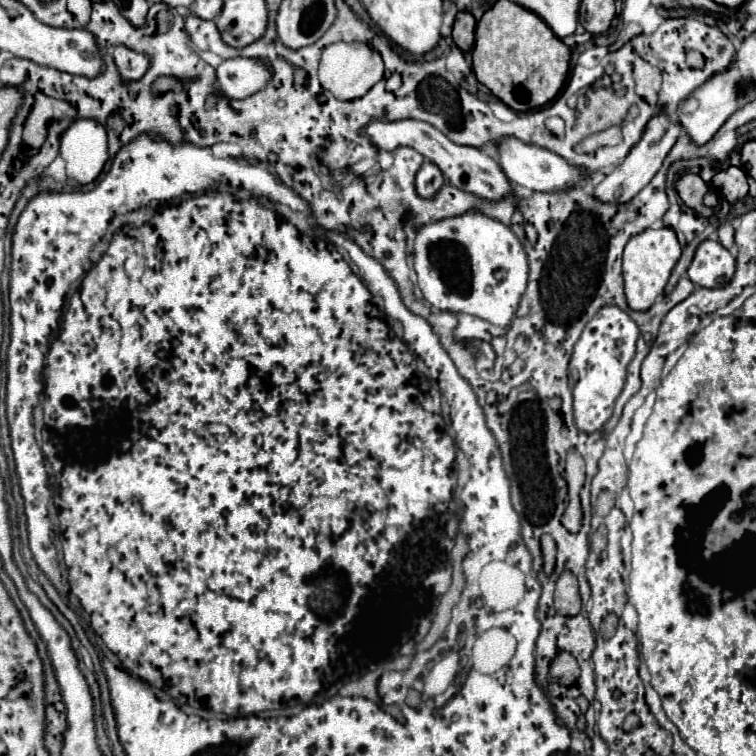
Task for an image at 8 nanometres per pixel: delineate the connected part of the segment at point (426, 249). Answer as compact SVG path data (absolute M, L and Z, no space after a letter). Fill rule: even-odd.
M479 210L423 224L415 232L413 268L423 298L449 312L465 312L507 328L527 286L527 254L509 226Z

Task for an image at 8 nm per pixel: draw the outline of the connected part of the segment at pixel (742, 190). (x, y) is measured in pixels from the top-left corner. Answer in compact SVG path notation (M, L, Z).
M729 166L727 170L721 170L713 176L713 186L729 200L737 202L739 198L745 198L749 192L747 186L747 174L739 166Z

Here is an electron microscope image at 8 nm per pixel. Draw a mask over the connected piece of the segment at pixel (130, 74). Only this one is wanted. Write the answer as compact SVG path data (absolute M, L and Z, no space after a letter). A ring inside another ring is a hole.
M117 46L113 58L125 80L139 80L149 68L149 56L135 52L127 46Z

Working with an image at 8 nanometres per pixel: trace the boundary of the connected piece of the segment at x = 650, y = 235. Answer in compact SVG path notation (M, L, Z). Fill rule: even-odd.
M671 228L645 230L639 236L633 236L623 252L623 278L625 278L625 296L631 310L647 310L655 298L665 290L669 274L681 256L681 246Z

